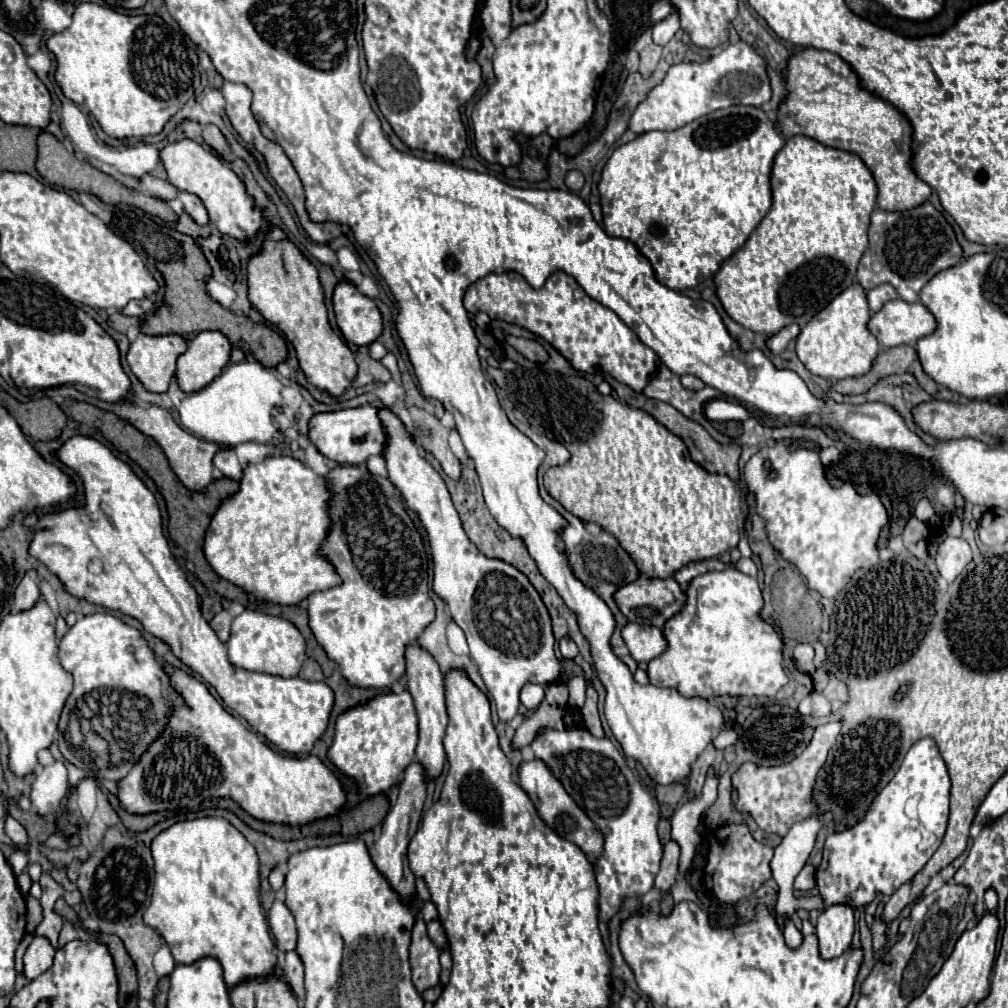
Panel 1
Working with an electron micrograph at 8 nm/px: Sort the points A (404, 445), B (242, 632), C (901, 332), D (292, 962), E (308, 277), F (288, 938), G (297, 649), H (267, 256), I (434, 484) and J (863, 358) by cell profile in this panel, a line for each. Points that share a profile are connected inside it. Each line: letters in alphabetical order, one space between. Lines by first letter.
A I
B G
C
D
E H
F
J

